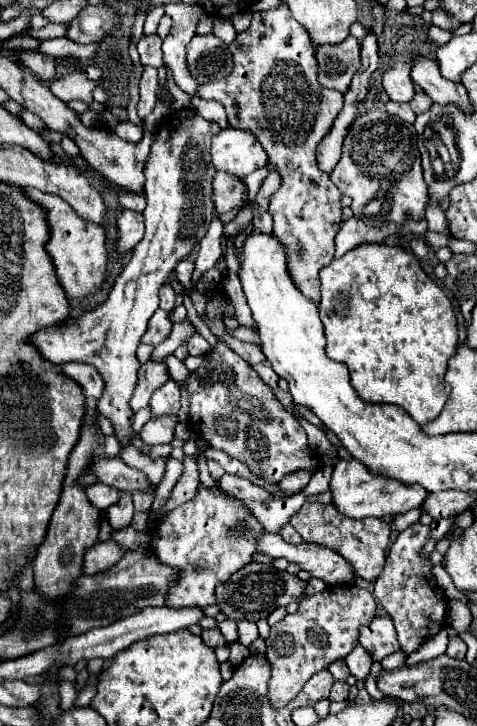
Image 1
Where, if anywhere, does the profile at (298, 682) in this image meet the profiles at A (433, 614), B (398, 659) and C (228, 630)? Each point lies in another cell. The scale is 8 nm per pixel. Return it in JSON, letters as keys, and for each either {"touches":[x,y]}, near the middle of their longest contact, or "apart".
{"A":{"touches":[374,596]},"B":"apart","C":"apart"}

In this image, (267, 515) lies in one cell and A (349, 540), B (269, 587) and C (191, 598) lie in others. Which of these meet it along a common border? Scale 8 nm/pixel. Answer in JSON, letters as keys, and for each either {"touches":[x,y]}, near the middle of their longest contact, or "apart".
{"A":{"touches":[298,510]},"B":"apart","C":{"touches":[251,514]}}

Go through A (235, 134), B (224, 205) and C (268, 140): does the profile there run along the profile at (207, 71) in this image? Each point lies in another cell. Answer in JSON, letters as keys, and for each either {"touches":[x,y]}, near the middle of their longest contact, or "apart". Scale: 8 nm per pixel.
{"A":"apart","B":"apart","C":{"touches":[228,74]}}

